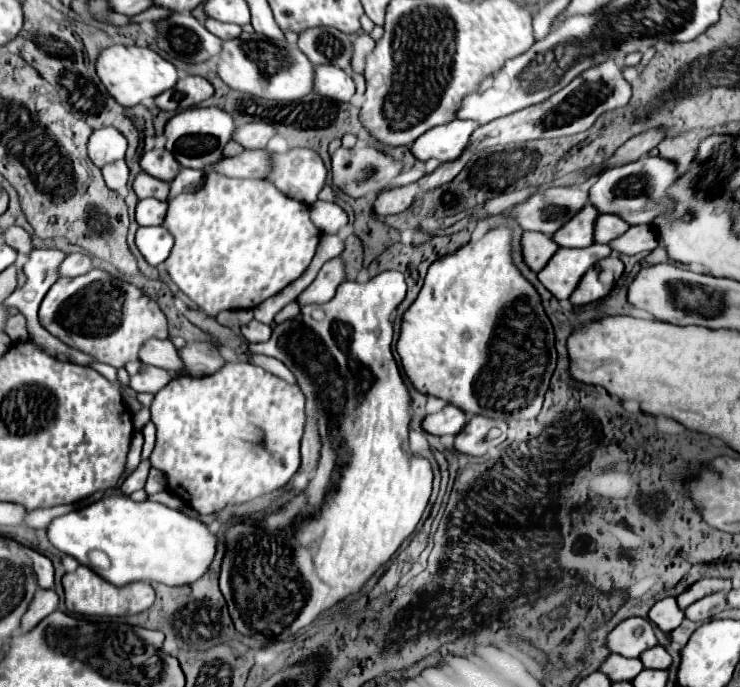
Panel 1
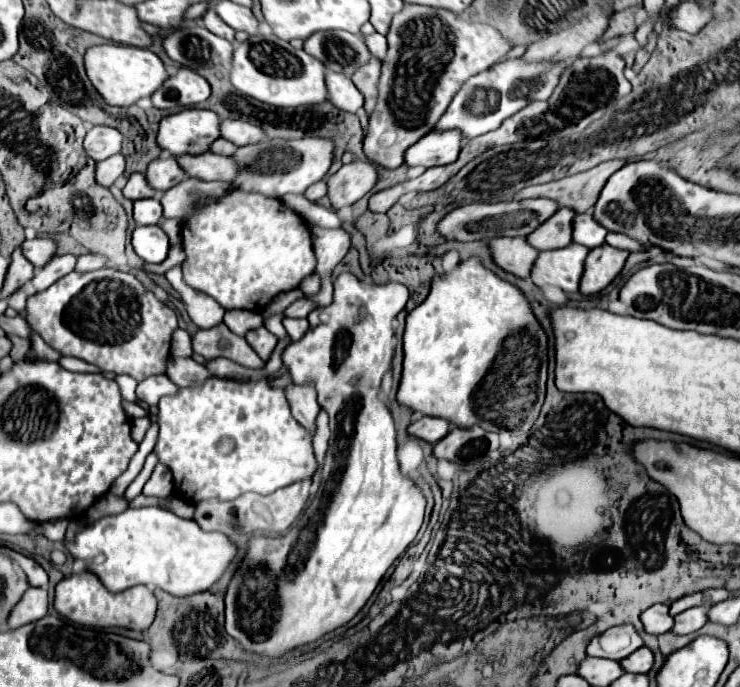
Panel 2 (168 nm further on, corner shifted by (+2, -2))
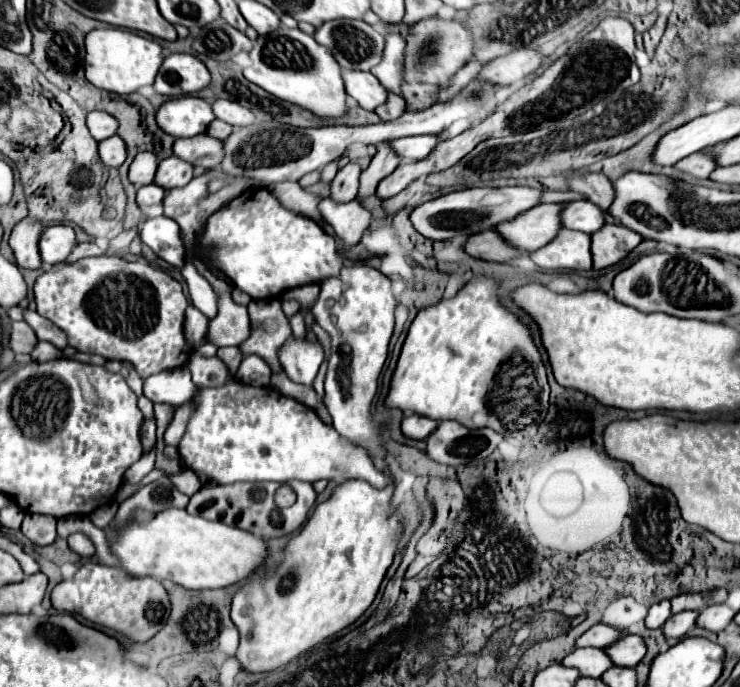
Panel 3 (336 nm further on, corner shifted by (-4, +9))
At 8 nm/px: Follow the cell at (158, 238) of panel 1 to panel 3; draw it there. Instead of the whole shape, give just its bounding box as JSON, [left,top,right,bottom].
[139,217,185,265]

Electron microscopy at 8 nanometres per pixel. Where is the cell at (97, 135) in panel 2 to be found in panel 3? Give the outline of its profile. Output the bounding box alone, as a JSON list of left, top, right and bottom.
[87,111,119,141]

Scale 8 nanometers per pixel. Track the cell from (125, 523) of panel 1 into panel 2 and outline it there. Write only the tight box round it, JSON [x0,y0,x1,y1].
[65,508,237,596]

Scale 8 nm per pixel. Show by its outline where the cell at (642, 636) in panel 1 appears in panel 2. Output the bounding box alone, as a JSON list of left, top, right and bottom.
[587,626,643,660]

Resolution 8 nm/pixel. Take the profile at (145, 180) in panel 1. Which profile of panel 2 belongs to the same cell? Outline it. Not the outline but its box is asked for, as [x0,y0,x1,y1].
[123,174,155,200]

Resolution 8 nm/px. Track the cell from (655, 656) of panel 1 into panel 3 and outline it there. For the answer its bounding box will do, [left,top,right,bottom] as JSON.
[605,635,647,667]

